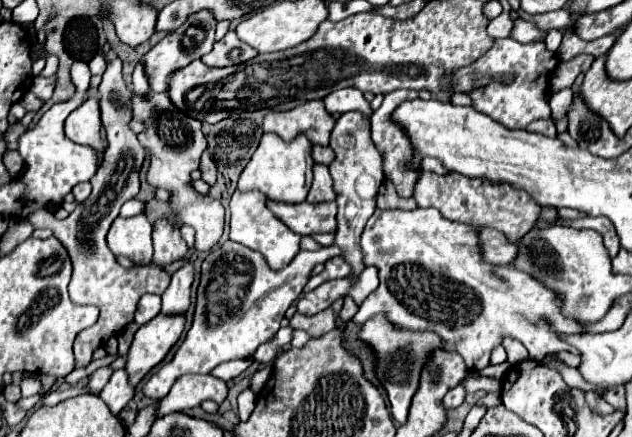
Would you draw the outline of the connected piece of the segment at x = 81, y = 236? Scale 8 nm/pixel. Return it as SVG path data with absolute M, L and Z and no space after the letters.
M100 49L100 55L106 59L106 71L102 75L102 83L98 87L100 91L100 109L102 109L102 125L106 127L108 133L108 147L104 153L104 161L98 167L96 175L90 179L92 183L92 193L86 201L76 205L76 209L64 220L58 220L54 215L46 213L44 209L37 210L28 217L34 229L52 229L56 239L66 247L70 261L72 261L72 281L68 285L70 299L72 303L98 303L100 317L98 321L80 331L76 341L74 341L74 359L76 359L76 369L86 367L92 363L94 351L98 347L104 347L106 341L120 333L128 323L134 319L134 311L138 305L138 299L148 293L150 289L158 289L158 295L162 295L170 283L170 275L150 263L144 267L134 267L134 269L124 269L118 265L114 253L106 245L106 233L112 225L112 221L118 217L118 211L122 203L128 199L136 197L140 189L140 179L138 171L144 163L146 151L138 143L136 133L128 129L128 123L132 119L132 105L130 105L130 87L126 87L122 79L122 63L118 55L106 55Z

